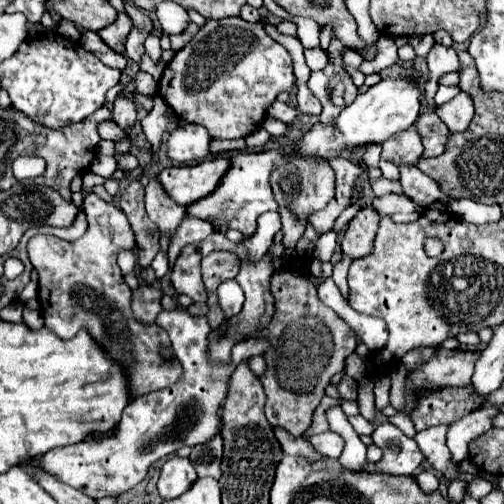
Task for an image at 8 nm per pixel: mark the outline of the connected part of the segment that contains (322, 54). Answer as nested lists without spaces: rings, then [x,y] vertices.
[[[318,45],[318,47],[312,47],[312,49],[306,49],[306,65],[310,67],[310,71],[318,71],[326,65],[328,57],[326,57],[326,51]]]

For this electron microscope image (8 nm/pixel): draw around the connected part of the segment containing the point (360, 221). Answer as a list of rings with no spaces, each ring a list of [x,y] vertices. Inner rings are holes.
[[[362,207],[356,213],[356,217],[348,223],[348,229],[344,233],[340,247],[350,259],[364,257],[372,251],[372,241],[376,237],[378,221],[380,221],[380,217],[378,217],[376,209]]]

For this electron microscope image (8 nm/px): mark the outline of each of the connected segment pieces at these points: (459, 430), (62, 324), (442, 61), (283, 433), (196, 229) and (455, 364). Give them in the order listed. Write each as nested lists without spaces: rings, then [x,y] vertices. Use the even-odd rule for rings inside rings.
[[[488,407],[482,411],[472,411],[472,413],[464,415],[462,419],[458,419],[456,423],[452,423],[452,427],[448,431],[448,449],[450,449],[454,463],[468,459],[468,443],[492,427],[490,419],[496,413],[498,413],[496,407]]]
[[[94,193],[84,197],[84,213],[88,231],[78,241],[62,241],[50,235],[36,235],[28,241],[30,261],[40,275],[38,303],[44,327],[60,339],[72,339],[80,329],[88,331],[110,353],[110,359],[122,367],[130,387],[130,399],[174,385],[182,375],[182,365],[172,353],[168,333],[158,325],[142,325],[132,317],[132,291],[124,283],[116,261],[118,253],[136,247],[126,215]],[[162,349],[170,351],[170,357],[164,357]]]
[[[434,45],[430,49],[426,57],[428,69],[430,69],[429,78],[424,84],[425,98],[430,107],[436,107],[434,96],[438,88],[438,79],[440,75],[448,73],[448,71],[458,71],[458,55],[452,47],[444,47],[444,45]]]
[[[274,429],[274,435],[276,435],[276,439],[280,441],[284,455],[306,457],[306,459],[310,459],[310,461],[322,459],[306,439],[302,439],[302,437],[292,437],[286,429]]]
[[[184,217],[184,221],[180,223],[176,235],[172,237],[172,243],[170,243],[170,249],[168,249],[170,265],[176,263],[176,257],[180,255],[180,249],[184,245],[200,243],[200,241],[204,241],[212,233],[214,233],[214,227],[208,221],[200,221],[196,217]]]
[[[438,349],[436,357],[422,365],[410,375],[416,389],[438,389],[438,387],[468,387],[474,365],[480,359],[480,351],[448,351]]]

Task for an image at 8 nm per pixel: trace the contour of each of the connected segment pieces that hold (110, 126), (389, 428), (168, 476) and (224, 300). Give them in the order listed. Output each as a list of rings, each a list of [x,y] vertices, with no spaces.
[[[112,119],[110,121],[104,121],[100,125],[100,137],[102,139],[112,139],[114,143],[116,141],[124,141],[124,137],[128,137],[128,133],[124,133],[124,129],[120,129]]]
[[[391,423],[375,428],[373,443],[384,450],[384,457],[378,463],[366,463],[364,473],[388,473],[388,475],[412,475],[424,461],[424,455],[414,439],[406,437]]]
[[[172,455],[160,469],[158,491],[164,499],[174,499],[174,497],[182,495],[196,479],[198,479],[198,475],[196,475],[190,459]]]
[[[236,280],[223,282],[219,287],[220,307],[226,317],[240,313],[245,296]]]

